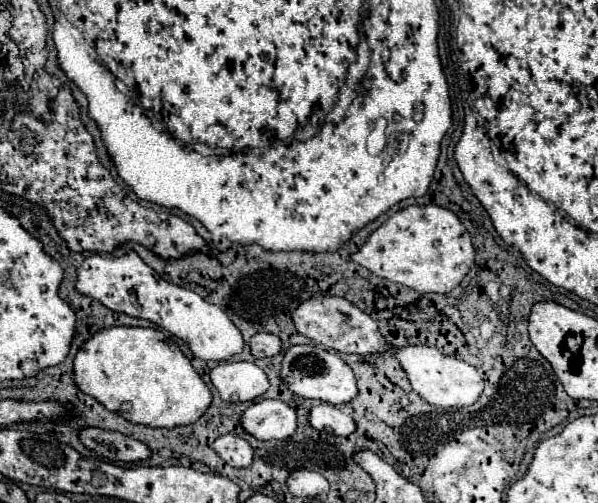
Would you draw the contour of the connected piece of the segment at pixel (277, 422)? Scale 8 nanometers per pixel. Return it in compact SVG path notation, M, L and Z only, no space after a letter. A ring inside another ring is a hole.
M260 400L242 412L240 424L256 440L284 440L296 432L296 412L280 400Z

